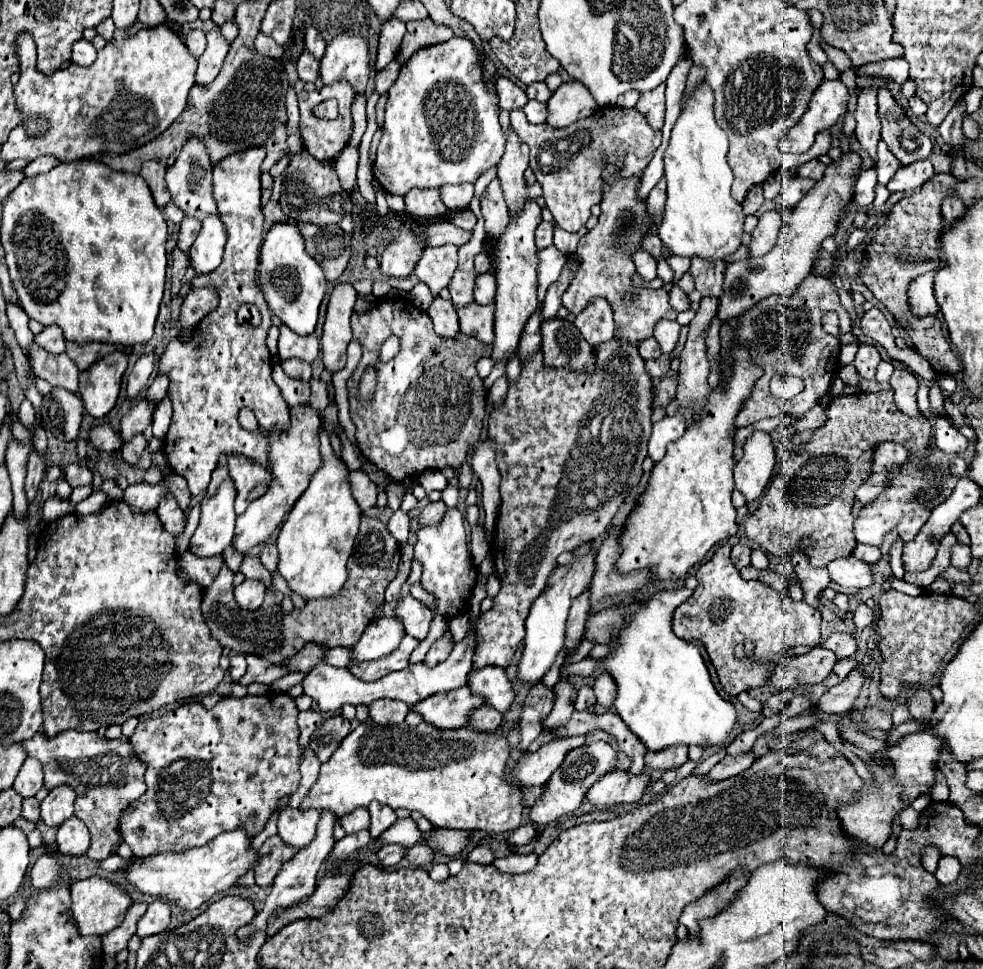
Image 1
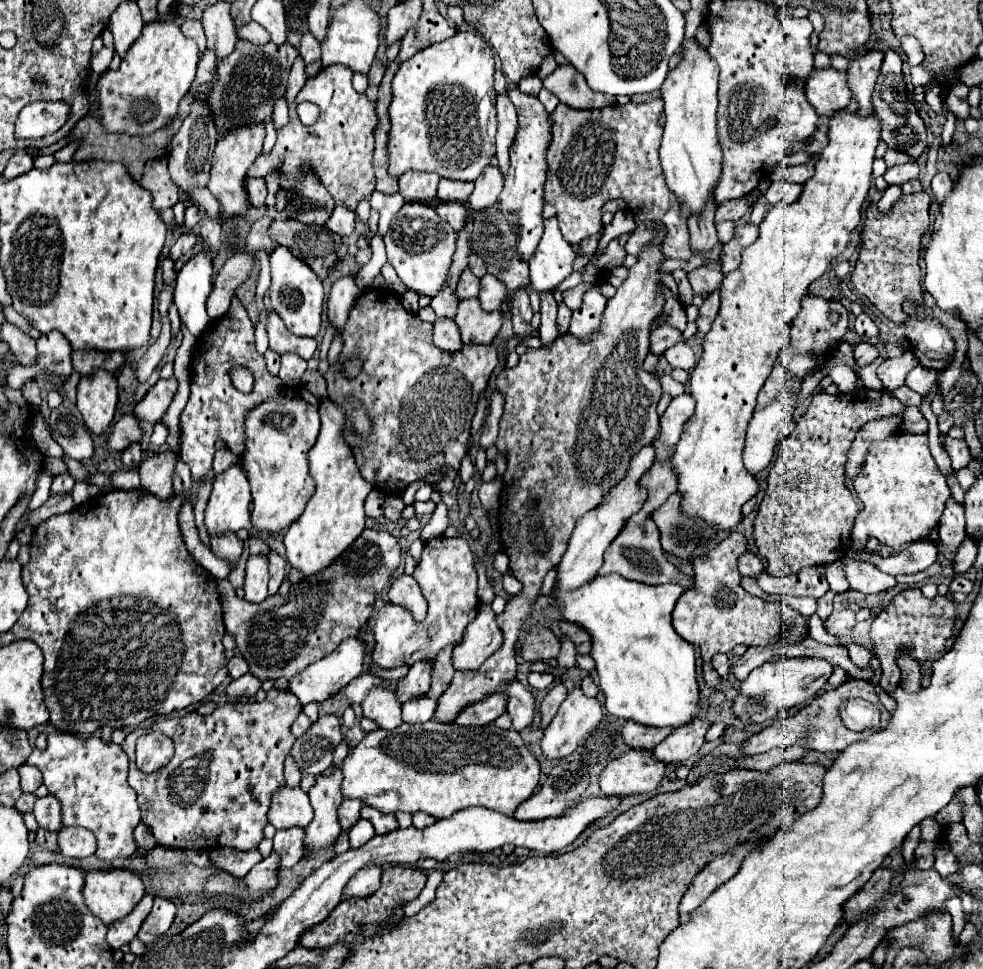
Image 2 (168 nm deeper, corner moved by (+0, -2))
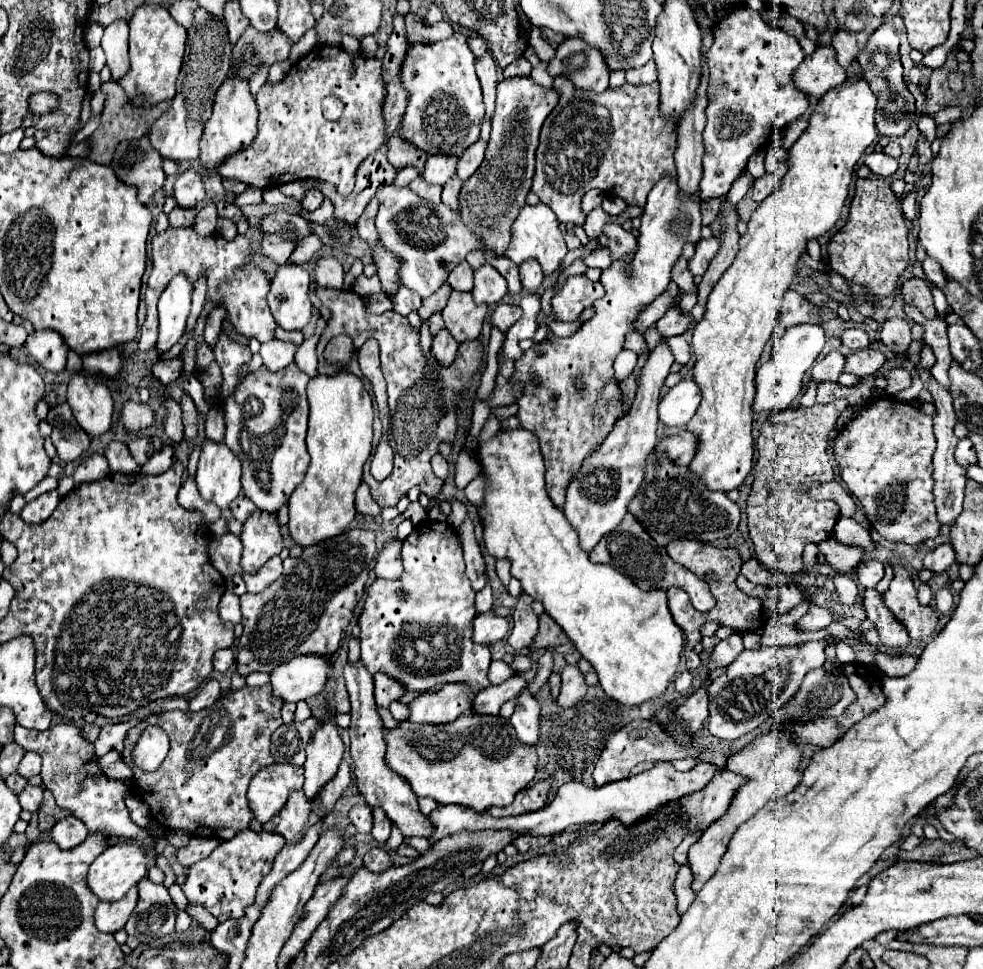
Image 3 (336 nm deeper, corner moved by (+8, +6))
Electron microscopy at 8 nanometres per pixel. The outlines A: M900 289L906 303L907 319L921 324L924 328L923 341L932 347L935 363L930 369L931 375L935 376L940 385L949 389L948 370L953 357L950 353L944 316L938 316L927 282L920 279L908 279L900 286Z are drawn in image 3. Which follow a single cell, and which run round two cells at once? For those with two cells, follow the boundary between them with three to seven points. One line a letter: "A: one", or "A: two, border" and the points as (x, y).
A: two, border (906, 303), (911, 303), (926, 317), (938, 316)

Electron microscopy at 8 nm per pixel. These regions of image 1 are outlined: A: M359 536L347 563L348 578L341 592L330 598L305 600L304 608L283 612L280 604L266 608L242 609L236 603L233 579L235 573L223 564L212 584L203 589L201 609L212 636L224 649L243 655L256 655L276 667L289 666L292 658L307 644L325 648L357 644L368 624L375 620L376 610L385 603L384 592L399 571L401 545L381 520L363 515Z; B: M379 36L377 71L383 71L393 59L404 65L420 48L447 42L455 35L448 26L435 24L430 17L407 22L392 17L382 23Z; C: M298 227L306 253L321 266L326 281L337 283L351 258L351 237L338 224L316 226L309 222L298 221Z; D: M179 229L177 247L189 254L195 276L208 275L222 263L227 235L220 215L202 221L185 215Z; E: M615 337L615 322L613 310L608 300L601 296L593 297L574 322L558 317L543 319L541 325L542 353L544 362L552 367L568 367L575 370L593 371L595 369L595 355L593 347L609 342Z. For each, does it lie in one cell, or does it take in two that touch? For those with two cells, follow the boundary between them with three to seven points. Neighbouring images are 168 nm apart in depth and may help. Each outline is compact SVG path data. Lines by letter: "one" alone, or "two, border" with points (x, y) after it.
A: one
B: two, border (406, 22), (406, 30), (398, 51), (394, 56), (395, 58)
C: one
D: two, border (201, 221), (199, 232), (189, 246), (187, 253)
E: two, border (573, 323), (579, 334), (592, 347)

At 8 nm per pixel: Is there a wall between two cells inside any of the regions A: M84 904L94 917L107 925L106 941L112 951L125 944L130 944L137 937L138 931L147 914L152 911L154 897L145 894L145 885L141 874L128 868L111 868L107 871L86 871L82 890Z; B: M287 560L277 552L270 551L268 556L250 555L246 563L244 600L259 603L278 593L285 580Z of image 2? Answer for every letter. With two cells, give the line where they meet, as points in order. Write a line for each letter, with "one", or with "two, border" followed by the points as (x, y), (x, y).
A: two, border (145, 894), (127, 914), (107, 925)
B: two, border (266, 556), (268, 575), (269, 594)

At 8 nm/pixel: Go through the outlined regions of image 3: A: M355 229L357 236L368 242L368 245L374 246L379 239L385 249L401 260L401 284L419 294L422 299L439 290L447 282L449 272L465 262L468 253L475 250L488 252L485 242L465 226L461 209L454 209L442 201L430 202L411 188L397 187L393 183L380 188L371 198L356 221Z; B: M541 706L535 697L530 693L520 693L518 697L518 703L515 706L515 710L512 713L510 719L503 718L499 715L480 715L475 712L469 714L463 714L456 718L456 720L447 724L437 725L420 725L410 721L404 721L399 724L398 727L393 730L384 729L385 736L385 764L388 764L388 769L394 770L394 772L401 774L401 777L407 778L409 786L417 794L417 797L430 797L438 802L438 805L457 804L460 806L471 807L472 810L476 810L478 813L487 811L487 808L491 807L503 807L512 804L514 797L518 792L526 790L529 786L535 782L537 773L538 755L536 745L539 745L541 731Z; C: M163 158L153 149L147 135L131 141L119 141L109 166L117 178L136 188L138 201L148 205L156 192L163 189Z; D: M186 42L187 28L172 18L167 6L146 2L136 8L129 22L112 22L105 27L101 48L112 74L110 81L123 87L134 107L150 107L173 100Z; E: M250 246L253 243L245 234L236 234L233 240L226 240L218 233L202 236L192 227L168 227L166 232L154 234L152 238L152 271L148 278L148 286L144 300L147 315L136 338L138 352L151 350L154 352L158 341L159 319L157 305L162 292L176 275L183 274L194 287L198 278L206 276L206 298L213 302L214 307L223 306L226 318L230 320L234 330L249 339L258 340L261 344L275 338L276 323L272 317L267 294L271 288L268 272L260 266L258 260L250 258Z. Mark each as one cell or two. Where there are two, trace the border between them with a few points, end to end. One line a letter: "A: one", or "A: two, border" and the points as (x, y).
A: two, border (375, 197), (379, 202), (374, 218), (378, 238)
B: two, border (509, 719), (516, 736), (525, 744), (534, 747)
C: one
D: two, border (129, 22), (128, 56), (130, 67), (119, 79), (119, 82)
E: one

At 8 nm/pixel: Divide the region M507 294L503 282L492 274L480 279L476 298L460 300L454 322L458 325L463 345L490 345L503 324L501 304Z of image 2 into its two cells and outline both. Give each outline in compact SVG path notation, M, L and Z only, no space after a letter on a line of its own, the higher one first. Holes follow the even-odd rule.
M486 274L480 279L478 300L482 309L487 312L500 311L501 304L507 294L503 282L497 280L492 274Z
M476 297L460 300L456 317L453 320L458 325L463 345L490 345L502 327L503 315L498 310L487 312L482 309Z

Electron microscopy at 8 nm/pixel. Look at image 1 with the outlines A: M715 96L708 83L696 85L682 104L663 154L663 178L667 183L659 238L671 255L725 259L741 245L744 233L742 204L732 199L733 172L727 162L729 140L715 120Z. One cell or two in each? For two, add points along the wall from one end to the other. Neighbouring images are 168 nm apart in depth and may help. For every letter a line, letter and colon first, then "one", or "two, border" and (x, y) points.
A: one

